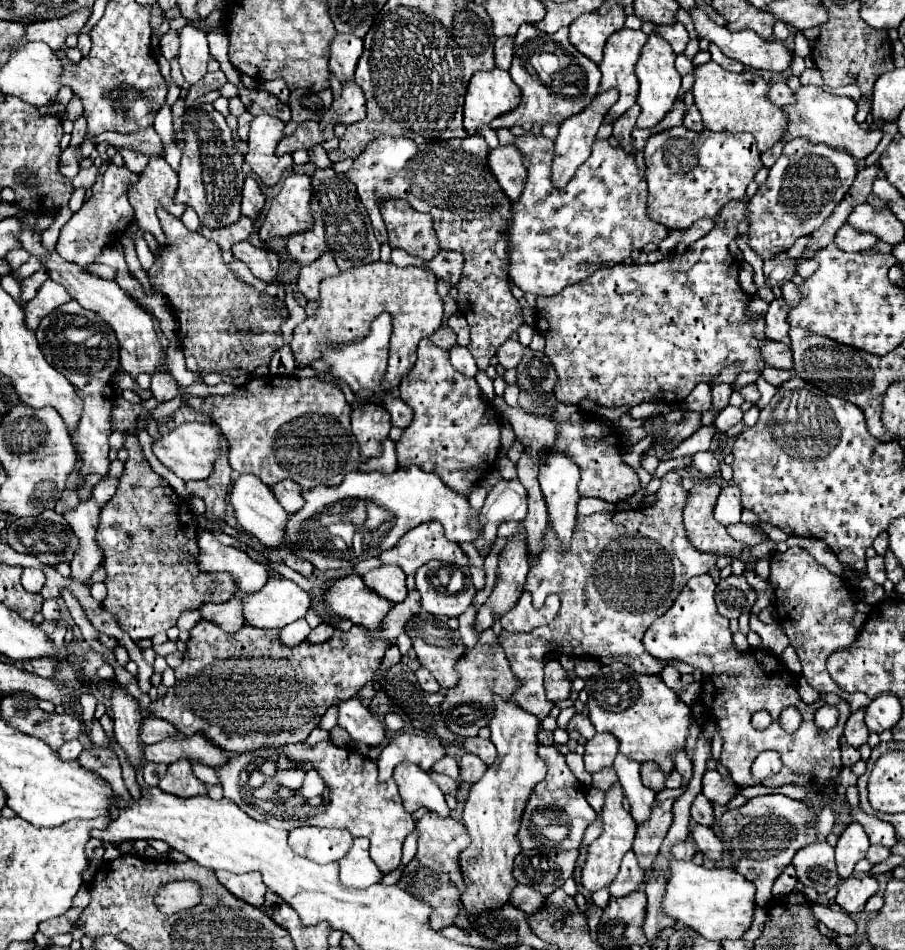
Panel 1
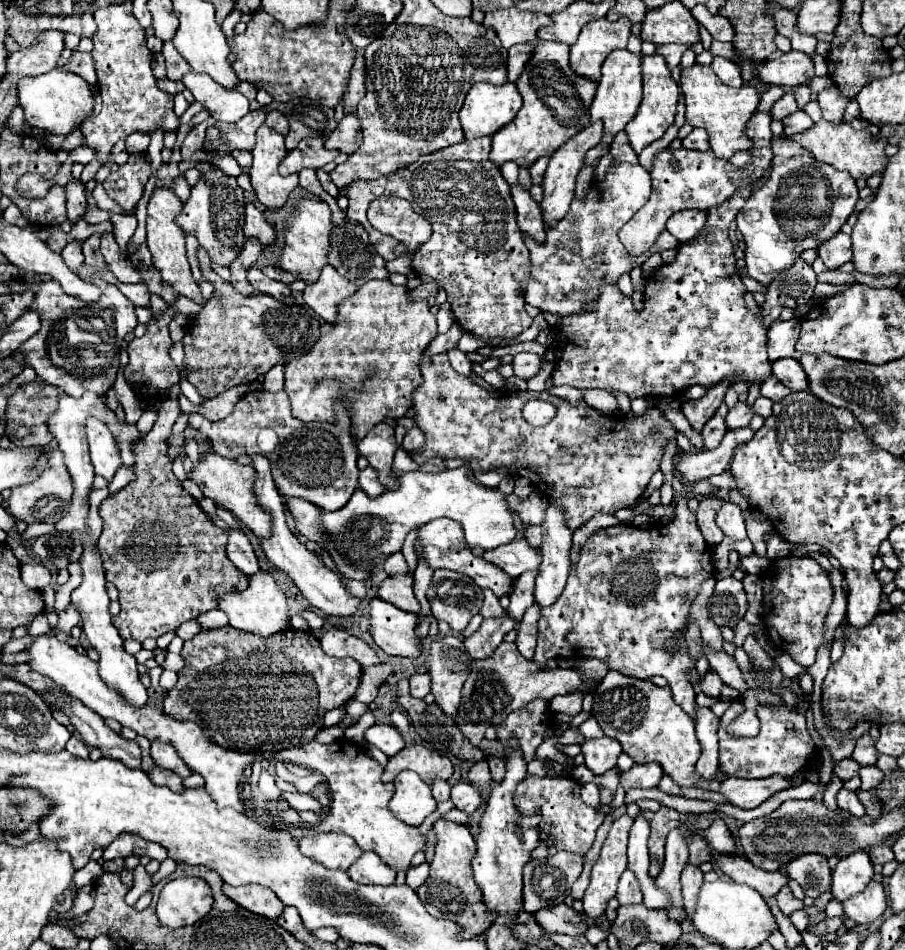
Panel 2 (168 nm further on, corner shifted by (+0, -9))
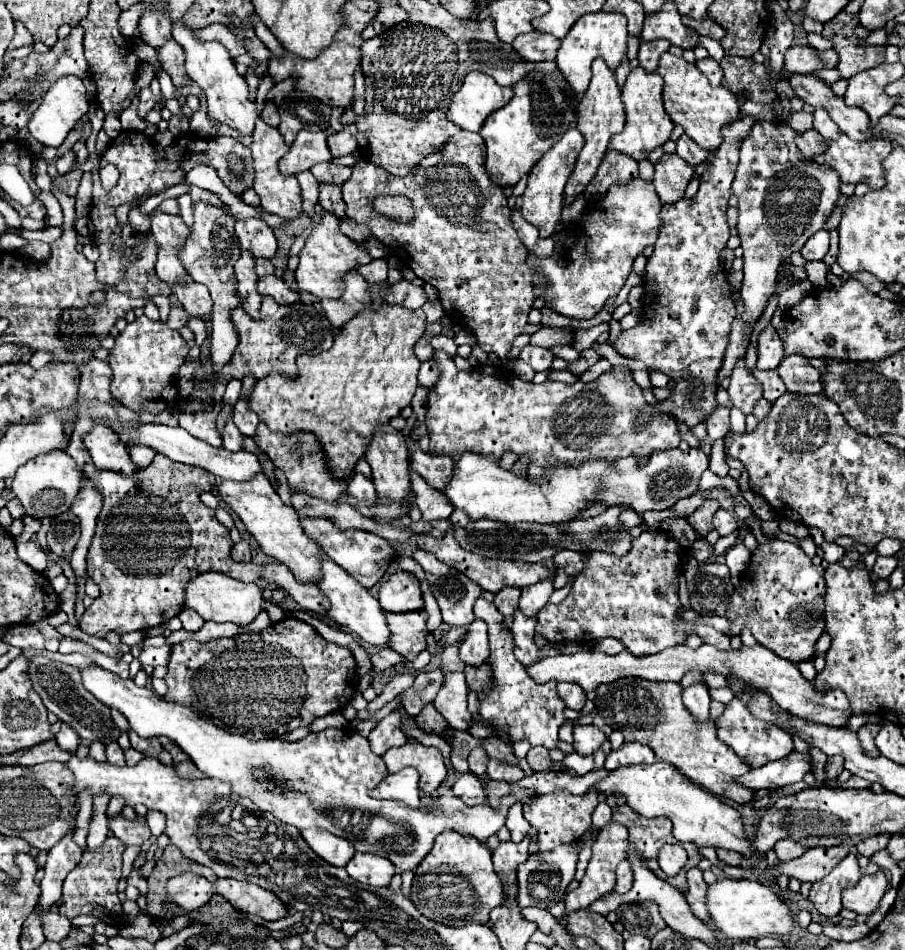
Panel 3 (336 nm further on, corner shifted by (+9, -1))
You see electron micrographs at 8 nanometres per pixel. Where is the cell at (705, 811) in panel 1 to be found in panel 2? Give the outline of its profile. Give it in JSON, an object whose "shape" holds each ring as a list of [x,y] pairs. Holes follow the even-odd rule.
{"shape":[[[718,818],[712,822],[712,826],[704,832],[704,838],[708,840],[710,848],[714,852],[720,852],[720,854],[736,854],[736,840],[734,836],[730,834],[730,830],[726,828],[724,820]]]}

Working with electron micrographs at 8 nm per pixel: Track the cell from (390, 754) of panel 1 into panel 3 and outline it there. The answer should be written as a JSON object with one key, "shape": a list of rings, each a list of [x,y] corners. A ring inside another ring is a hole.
{"shape":[[[407,742],[401,748],[389,748],[383,756],[387,772],[397,772],[401,766],[413,766],[419,776],[419,788],[433,794],[447,776],[443,754],[437,748],[427,748],[419,742]]]}

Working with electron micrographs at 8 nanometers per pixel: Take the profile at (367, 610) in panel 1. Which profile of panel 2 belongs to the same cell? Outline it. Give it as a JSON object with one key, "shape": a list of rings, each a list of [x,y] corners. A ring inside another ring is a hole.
{"shape":[[[372,598],[370,606],[370,634],[374,642],[390,656],[420,656],[422,640],[416,636],[416,614],[402,612],[380,598]]]}

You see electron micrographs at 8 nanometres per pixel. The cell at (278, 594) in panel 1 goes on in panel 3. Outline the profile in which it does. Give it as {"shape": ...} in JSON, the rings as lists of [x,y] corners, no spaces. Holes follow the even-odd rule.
{"shape":[[[217,572],[199,574],[197,578],[189,582],[185,590],[185,606],[197,610],[205,620],[213,620],[213,622],[249,624],[261,612],[261,604],[263,604],[261,588],[255,582],[245,584],[245,582],[239,582],[235,578],[229,578]]]}

